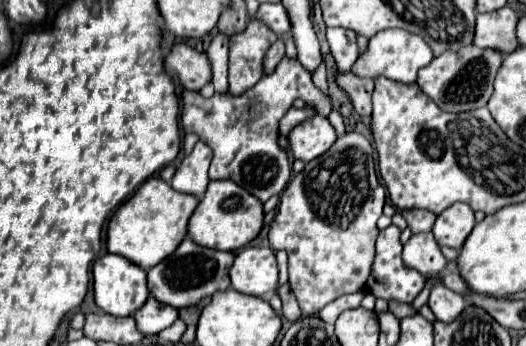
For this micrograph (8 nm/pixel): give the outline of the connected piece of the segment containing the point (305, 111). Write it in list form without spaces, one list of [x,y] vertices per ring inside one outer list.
[[[305,104],[303,108],[291,108],[279,122],[281,140],[287,140],[287,134],[289,134],[297,124],[301,124],[301,122],[313,118],[313,116],[317,116],[317,110],[313,110],[313,106],[309,106],[309,104]]]

